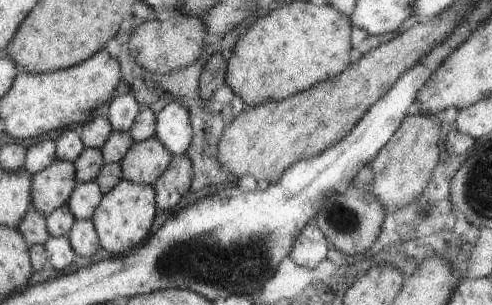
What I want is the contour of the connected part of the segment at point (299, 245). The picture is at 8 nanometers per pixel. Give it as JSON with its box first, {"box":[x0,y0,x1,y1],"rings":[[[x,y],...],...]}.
{"box":[287,221,328,269],"rings":[[[310,221],[296,235],[287,256],[298,267],[314,269],[314,265],[318,265],[326,257],[326,251],[328,251],[328,240],[315,223]]]}

